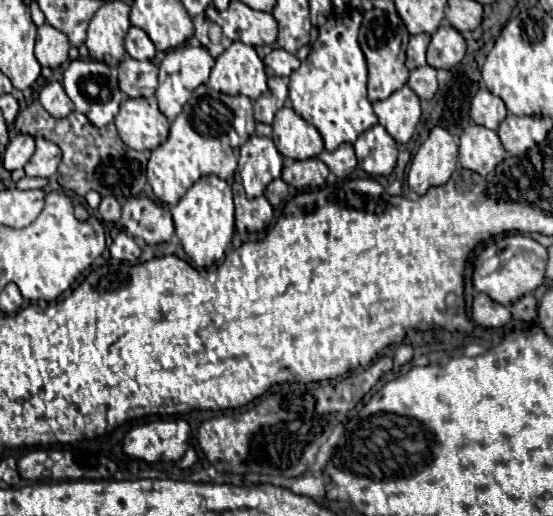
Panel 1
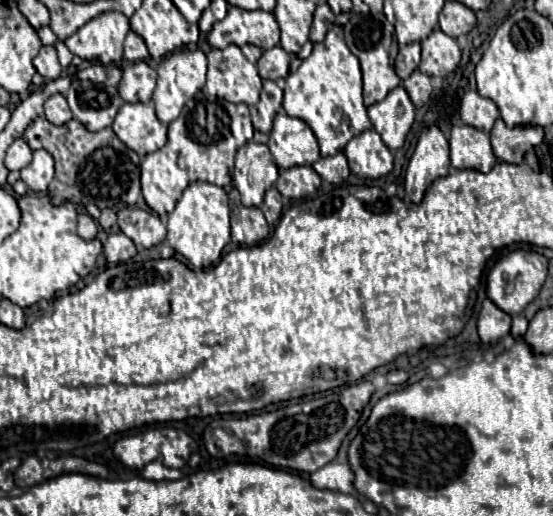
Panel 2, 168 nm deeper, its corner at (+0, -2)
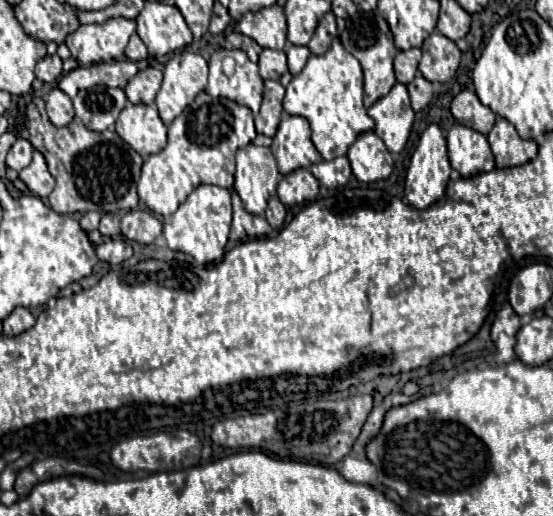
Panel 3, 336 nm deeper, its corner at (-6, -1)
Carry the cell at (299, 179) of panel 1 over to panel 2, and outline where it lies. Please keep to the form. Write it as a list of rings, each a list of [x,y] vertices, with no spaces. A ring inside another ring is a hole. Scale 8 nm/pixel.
[[[294,166],[280,170],[276,188],[284,198],[304,198],[314,194],[322,184],[320,174],[312,166]]]

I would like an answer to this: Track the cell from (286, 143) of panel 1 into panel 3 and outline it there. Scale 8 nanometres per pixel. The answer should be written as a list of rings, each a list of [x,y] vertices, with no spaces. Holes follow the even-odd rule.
[[[284,115],[270,149],[282,175],[294,169],[308,169],[310,165],[322,161],[310,139],[310,125],[304,117]]]

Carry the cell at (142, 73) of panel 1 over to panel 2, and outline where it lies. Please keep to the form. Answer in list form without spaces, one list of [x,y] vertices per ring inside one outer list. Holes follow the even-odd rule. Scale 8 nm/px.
[[[134,62],[122,70],[118,92],[126,102],[150,102],[156,88],[156,70],[146,62]]]

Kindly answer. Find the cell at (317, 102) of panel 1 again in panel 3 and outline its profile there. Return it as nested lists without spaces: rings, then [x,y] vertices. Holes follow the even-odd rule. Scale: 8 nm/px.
[[[338,39],[332,41],[332,47],[324,55],[312,55],[306,67],[288,83],[282,101],[284,111],[288,115],[300,115],[310,123],[310,129],[314,129],[312,141],[322,159],[330,161],[334,157],[346,155],[348,147],[360,133],[374,129],[374,121],[368,117],[362,105],[362,85],[360,63],[342,47]]]

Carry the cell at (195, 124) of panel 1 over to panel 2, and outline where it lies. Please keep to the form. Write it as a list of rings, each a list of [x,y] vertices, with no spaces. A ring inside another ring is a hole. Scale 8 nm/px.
[[[208,98],[190,100],[182,108],[182,114],[170,122],[166,146],[148,154],[140,164],[142,196],[156,214],[168,216],[190,182],[206,180],[218,186],[230,186],[232,176],[226,164],[222,142],[235,137],[237,147],[240,148],[253,138],[254,128],[246,104],[222,102],[222,105],[225,110],[218,102],[208,102]]]

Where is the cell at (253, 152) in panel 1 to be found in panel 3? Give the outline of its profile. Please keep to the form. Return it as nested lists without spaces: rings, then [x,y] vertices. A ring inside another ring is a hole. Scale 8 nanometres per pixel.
[[[252,143],[238,149],[234,177],[234,191],[240,195],[244,209],[252,215],[262,215],[280,181],[280,171],[272,151]]]

